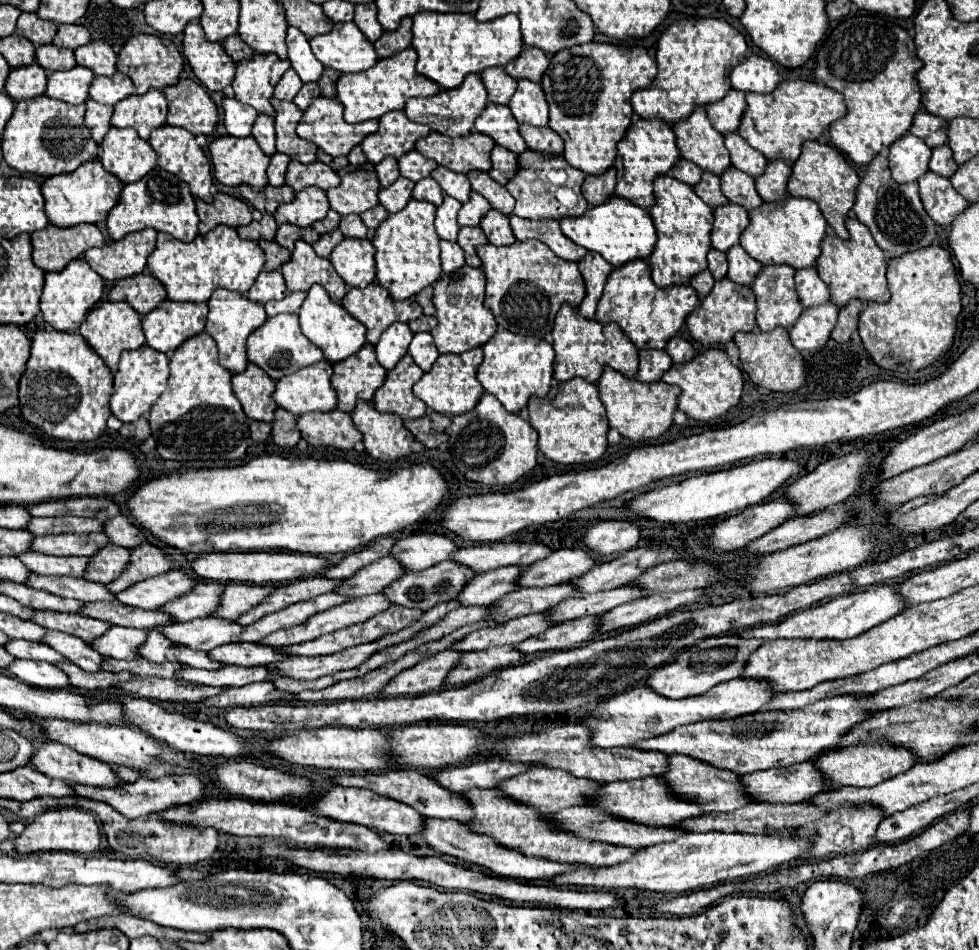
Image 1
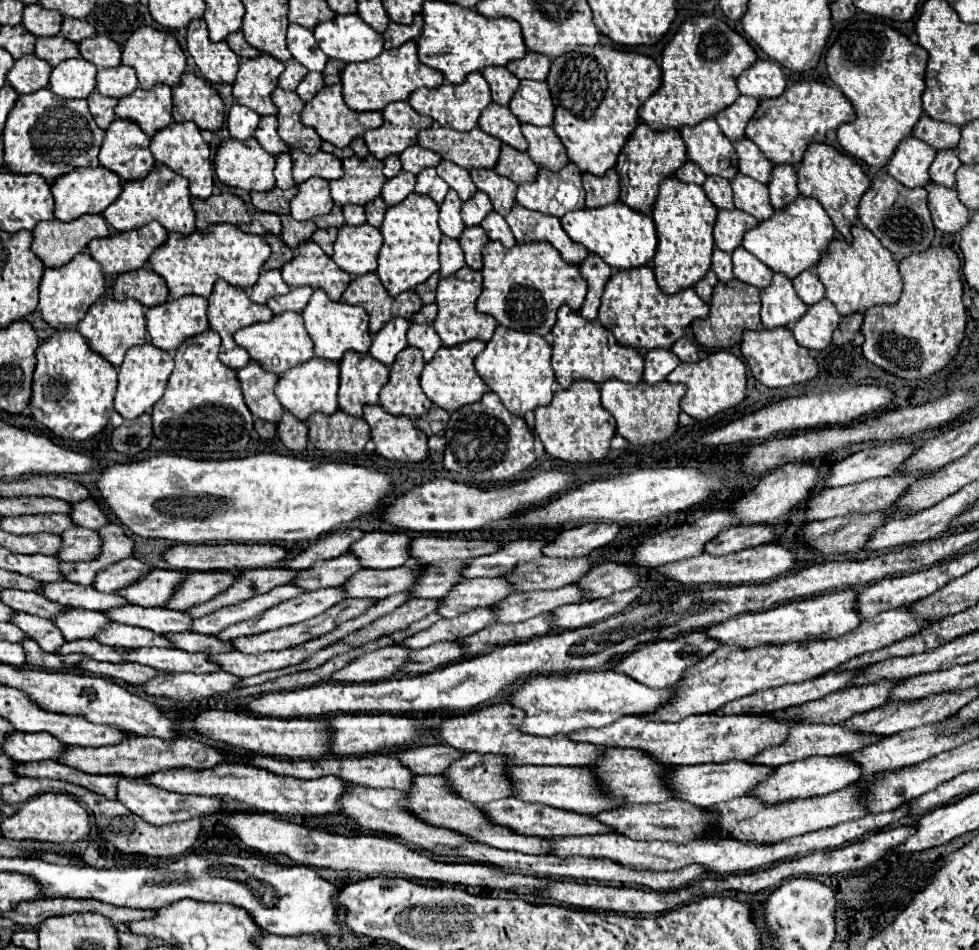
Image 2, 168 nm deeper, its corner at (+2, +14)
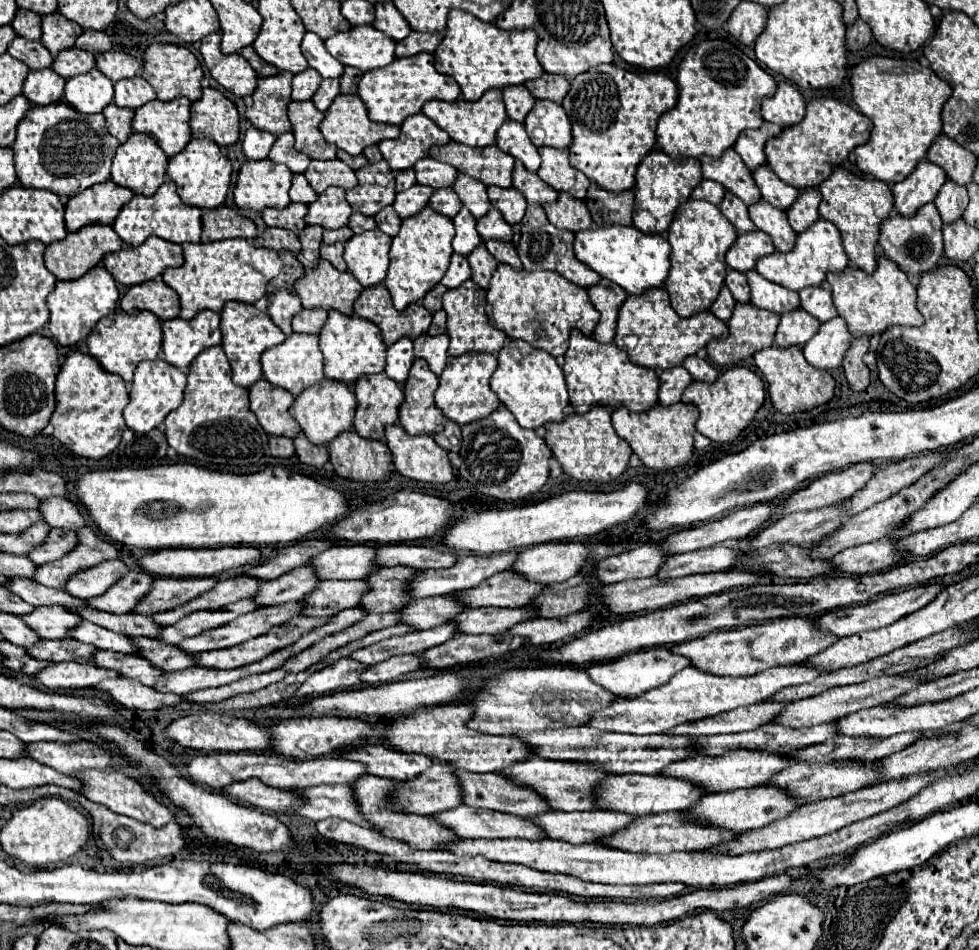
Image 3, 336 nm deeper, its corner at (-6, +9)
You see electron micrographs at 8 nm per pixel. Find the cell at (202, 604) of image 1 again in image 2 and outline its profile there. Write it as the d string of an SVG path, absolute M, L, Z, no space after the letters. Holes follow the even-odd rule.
M151 568L149 574L141 576L141 580L133 582L133 586L127 586L117 594L135 606L163 606L175 592L177 584L185 580L185 576L185 572Z

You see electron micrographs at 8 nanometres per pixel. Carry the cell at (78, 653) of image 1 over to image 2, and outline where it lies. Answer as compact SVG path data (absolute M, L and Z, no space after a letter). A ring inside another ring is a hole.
M13 612L13 618L9 622L13 622L17 628L21 628L25 634L29 634L29 638L35 640L47 652L55 652L65 642L65 638L61 636L61 632L57 630L57 626L51 620L45 620L39 616L29 616L25 612Z

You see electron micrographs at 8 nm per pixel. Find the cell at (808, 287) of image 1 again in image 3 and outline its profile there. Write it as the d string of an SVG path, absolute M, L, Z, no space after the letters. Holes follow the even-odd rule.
M821 285L801 289L799 297L801 297L801 307L807 313L811 313L813 317L817 317L821 323L825 323L825 321L829 321L829 319L833 319L837 315L831 293Z

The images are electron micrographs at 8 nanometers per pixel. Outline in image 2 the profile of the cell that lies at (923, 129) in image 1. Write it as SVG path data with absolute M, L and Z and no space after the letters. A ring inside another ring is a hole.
M921 116L917 122L913 136L927 142L935 150L955 150L961 140L961 130L953 124L931 120L929 116Z

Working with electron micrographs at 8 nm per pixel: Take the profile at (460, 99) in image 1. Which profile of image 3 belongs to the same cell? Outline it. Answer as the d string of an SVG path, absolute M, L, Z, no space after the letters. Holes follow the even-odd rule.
M489 89L477 101L457 99L453 103L449 103L449 101L431 99L431 101L425 103L423 113L431 121L435 121L441 129L445 129L453 141L463 143L463 145L471 145L471 147L487 147L487 145L493 145L495 143L495 131L507 119L505 105L503 105L503 99L501 99L501 89Z

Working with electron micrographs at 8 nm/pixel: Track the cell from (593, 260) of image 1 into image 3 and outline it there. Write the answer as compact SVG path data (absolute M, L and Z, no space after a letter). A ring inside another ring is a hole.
M601 281L589 287L587 293L595 309L601 313L601 319L593 331L593 337L599 339L599 343L611 343L615 335L615 325L617 325L617 311L625 301L627 293L609 281Z

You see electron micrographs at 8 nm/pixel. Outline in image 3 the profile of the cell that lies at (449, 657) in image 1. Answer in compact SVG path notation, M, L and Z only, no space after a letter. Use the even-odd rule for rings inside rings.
M339 659L331 667L313 673L299 689L295 697L305 695L323 695L329 691L345 689L345 687L361 687L361 675L369 669L369 665L359 663L355 659Z

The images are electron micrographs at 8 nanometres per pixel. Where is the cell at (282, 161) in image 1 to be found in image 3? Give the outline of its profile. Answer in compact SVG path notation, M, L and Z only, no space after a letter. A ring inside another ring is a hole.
M301 173L293 175L289 195L291 195L293 203L307 203L307 205L313 203L313 199L317 199L317 193L309 187L309 183L305 181L305 175L301 175Z

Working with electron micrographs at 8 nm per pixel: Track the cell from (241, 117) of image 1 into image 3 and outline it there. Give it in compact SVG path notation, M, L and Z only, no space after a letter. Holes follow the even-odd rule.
M255 125L247 127L243 137L243 153L247 159L265 159L269 155L269 147L273 145L275 135L269 131L261 131Z

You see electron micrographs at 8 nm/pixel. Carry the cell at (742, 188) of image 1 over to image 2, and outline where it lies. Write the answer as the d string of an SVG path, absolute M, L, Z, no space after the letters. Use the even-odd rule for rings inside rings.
M737 174L731 180L735 208L759 218L759 222L769 220L773 216L773 206L769 202L769 188L745 174Z

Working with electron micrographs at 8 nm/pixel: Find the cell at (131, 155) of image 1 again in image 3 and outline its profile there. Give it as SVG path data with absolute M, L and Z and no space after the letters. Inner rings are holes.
M131 133L131 137L123 145L119 145L113 157L111 179L121 187L129 187L133 193L153 195L159 189L159 185L165 181L165 163L167 163L167 157L163 155L161 147L157 147L151 135Z

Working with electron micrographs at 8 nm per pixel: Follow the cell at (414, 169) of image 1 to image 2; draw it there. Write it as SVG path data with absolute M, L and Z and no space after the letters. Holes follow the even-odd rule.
M409 146L405 152L401 152L401 164L403 164L403 170L405 172L411 172L411 174L419 174L421 170L425 168L435 168L439 162L441 162L441 156L427 150L427 148L421 148L421 146Z

